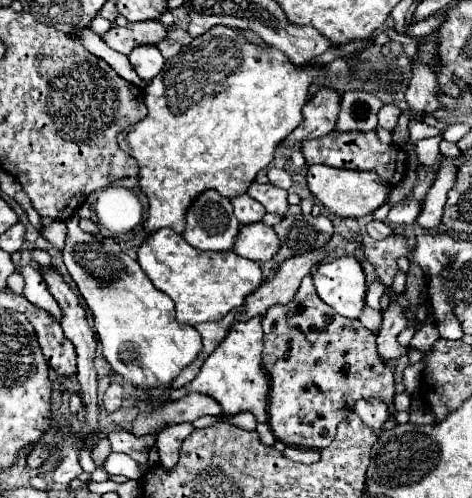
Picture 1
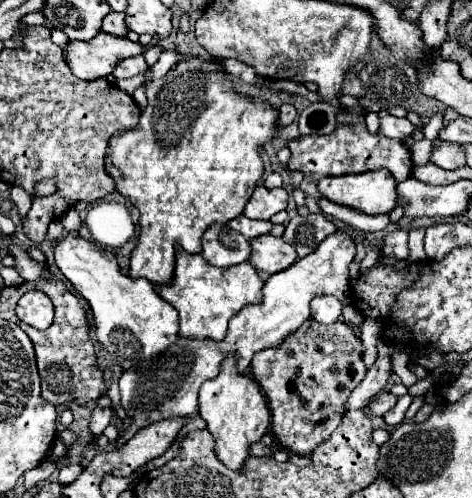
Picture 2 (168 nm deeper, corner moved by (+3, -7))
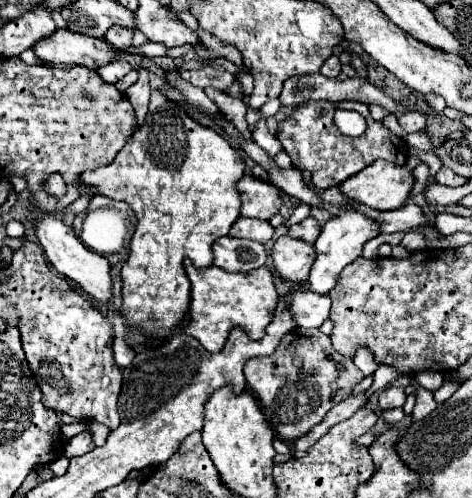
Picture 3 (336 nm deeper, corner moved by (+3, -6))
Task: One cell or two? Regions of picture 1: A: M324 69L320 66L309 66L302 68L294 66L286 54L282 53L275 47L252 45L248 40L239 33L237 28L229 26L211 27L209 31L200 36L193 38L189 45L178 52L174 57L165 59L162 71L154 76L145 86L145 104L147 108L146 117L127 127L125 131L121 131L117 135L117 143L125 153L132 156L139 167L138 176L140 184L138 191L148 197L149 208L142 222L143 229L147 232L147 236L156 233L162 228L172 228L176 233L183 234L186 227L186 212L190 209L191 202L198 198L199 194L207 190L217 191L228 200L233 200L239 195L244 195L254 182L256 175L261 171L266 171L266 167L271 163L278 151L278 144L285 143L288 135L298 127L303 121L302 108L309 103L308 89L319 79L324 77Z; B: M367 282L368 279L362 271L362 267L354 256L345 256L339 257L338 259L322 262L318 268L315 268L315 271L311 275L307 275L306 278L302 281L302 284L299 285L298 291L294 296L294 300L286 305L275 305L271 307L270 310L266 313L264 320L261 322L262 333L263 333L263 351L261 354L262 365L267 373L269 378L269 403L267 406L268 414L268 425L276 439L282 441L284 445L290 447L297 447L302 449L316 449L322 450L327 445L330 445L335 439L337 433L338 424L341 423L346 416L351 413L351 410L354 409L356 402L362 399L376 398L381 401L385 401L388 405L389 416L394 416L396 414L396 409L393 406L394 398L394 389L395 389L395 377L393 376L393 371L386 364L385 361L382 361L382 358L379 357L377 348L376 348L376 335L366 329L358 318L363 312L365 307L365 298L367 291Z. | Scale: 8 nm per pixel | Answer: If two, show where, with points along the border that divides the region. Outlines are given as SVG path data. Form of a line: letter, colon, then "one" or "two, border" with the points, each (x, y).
A: one
B: two, border (313, 274), (311, 278), (315, 292), (342, 316), (357, 319)

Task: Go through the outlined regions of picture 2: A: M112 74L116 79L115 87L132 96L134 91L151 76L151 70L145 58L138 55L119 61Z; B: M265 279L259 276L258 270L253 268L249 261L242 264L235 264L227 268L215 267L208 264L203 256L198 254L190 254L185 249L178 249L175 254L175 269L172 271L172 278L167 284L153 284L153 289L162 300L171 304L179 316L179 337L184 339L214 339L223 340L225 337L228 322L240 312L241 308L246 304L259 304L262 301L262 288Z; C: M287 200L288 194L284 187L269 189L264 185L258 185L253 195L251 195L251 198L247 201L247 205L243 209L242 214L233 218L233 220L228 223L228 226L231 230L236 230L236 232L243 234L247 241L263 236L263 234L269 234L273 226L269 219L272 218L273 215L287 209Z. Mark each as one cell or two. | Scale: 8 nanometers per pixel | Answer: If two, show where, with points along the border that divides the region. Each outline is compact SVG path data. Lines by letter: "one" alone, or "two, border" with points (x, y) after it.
A: two, border (149, 69), (132, 77), (119, 77), (116, 79)
B: one
C: two, border (242, 214), (251, 218), (268, 220)

